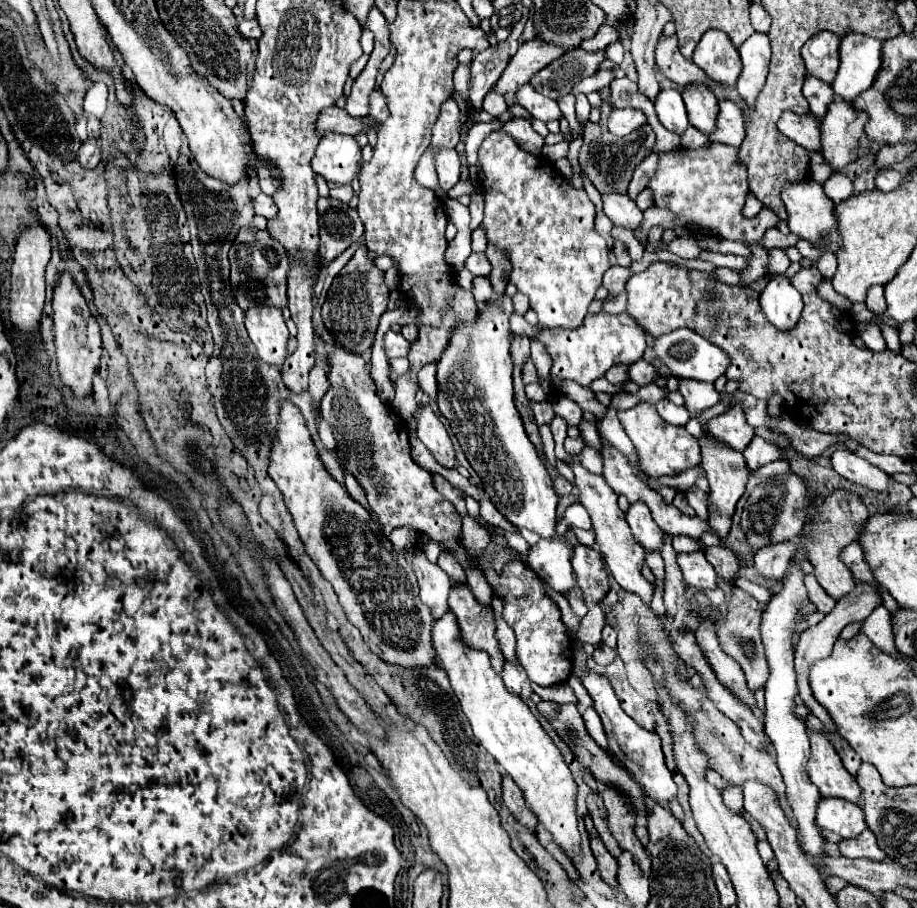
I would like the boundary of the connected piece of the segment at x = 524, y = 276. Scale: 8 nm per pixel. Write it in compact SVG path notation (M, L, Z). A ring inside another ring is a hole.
M493 131L485 137L479 147L479 165L485 175L481 181L485 199L485 217L481 227L487 241L509 257L513 267L511 283L519 293L529 297L531 309L537 313L541 327L577 329L587 315L587 307L593 301L595 291L601 287L603 273L611 267L607 241L593 227L595 205L583 189L575 189L571 181L563 179L547 157L537 157L523 151L503 131Z

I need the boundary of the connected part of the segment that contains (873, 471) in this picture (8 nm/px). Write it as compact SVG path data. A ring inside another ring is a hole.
M837 449L831 455L831 461L833 461L833 469L851 483L863 485L873 491L887 491L891 487L889 475L885 471L871 465L867 459L859 457L849 449Z

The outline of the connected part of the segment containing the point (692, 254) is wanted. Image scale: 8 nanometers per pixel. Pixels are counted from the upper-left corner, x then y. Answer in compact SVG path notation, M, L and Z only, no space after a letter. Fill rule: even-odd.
M677 237L677 239L673 239L673 243L669 247L665 247L661 243L659 249L669 249L671 253L675 253L683 259L695 259L701 253L701 247L697 245L697 241L693 237Z

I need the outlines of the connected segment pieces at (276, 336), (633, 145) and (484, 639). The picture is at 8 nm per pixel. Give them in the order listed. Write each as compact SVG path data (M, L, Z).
M253 307L245 313L245 327L259 359L281 367L287 359L289 331L285 319L275 307Z
M587 123L583 127L583 147L579 153L579 163L585 169L591 183L597 187L597 191L603 193L603 187L615 187L615 191L627 191L627 185L631 181L633 169L653 151L655 145L655 131L651 125L641 125L631 135L623 139L611 139L611 141L595 141L595 123Z
M453 585L451 589L451 613L457 617L461 639L467 647L477 651L487 651L491 657L491 667L497 675L503 673L505 657L497 647L495 639L495 619L489 607L483 607L467 585Z

